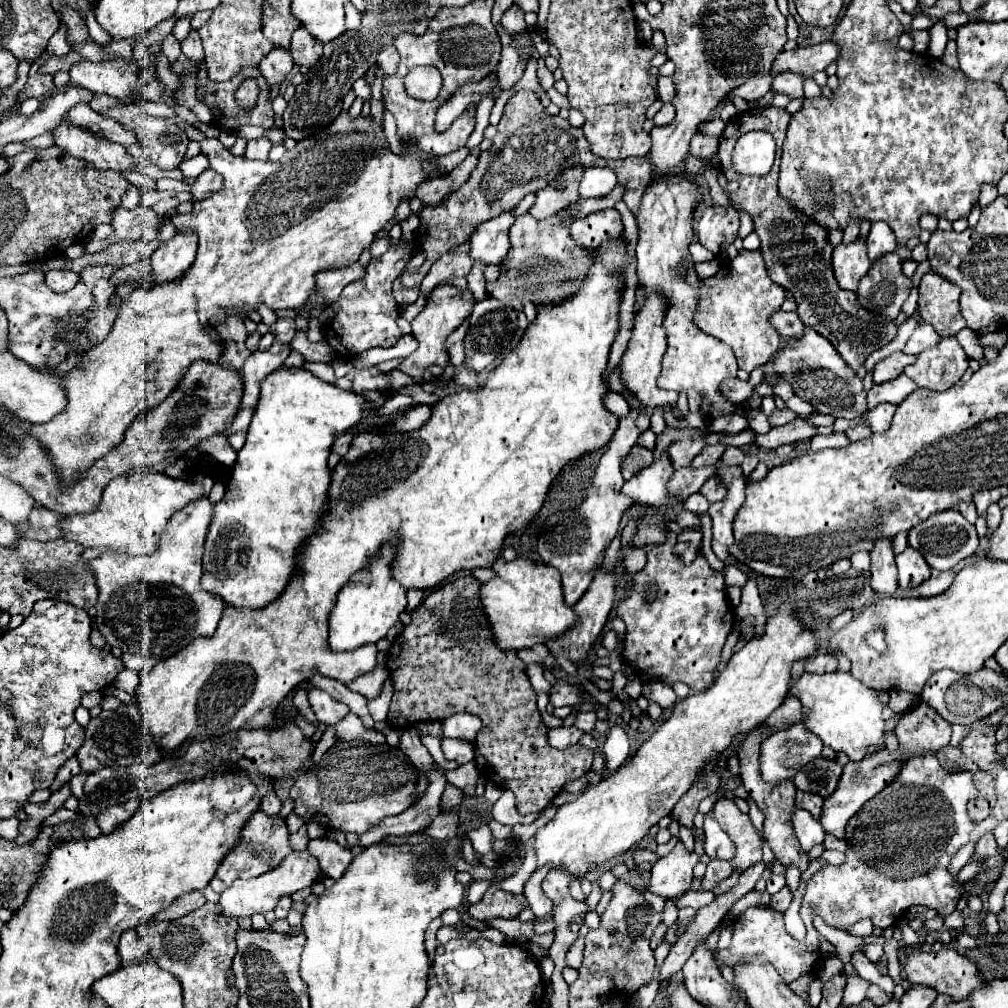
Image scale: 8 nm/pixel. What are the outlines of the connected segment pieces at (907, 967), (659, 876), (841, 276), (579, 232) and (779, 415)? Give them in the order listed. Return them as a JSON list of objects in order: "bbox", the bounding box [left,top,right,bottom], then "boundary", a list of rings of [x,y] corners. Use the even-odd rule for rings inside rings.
[{"bbox":[900,950,982,1002],"boundary":[[[940,950],[940,952],[912,952],[908,956],[900,956],[900,968],[902,974],[906,976],[906,980],[910,984],[926,984],[936,988],[940,994],[950,994],[952,1000],[960,1002],[966,1000],[966,996],[970,994],[970,990],[978,988],[982,984],[982,976],[976,968],[976,964],[972,964],[966,956],[958,954],[956,950]]]},{"bbox":[650,842,700,898],"boundary":[[[682,842],[666,856],[660,858],[650,872],[650,892],[662,898],[676,898],[690,890],[692,868],[698,864],[700,856],[688,850]]]},{"bbox":[832,240,870,292],"boundary":[[[854,240],[852,244],[840,244],[832,254],[832,270],[842,290],[858,292],[858,282],[868,274],[870,260],[866,254],[866,242]]]},{"bbox":[572,208,624,248],"boundary":[[[616,208],[594,212],[586,218],[578,218],[572,224],[572,236],[580,246],[598,248],[600,244],[620,238],[624,232],[622,216]]]},{"bbox":[768,408,796,428],"boundary":[[[784,408],[784,410],[776,410],[776,412],[772,412],[772,414],[768,416],[768,422],[770,422],[772,428],[776,428],[776,426],[784,426],[784,424],[792,422],[794,418],[796,418],[796,414],[794,414],[792,410]]]}]

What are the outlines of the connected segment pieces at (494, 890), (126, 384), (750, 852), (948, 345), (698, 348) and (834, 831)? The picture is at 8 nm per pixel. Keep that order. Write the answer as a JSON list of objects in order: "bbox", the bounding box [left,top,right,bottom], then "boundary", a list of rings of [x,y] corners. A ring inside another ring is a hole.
[{"bbox":[468,882,528,920],"boundary":[[[492,882],[486,890],[484,898],[468,908],[470,918],[474,920],[492,920],[492,918],[516,918],[524,908],[528,906],[524,896],[514,896],[504,890],[500,890],[498,882]]]},{"bbox":[28,112,436,484],"boundary":[[[340,112],[338,120],[334,120],[332,124],[328,124],[326,130],[318,132],[316,136],[310,136],[310,138],[298,142],[296,148],[294,148],[294,150],[288,150],[288,152],[282,156],[282,160],[278,160],[278,162],[260,162],[260,160],[246,160],[246,158],[240,158],[240,156],[232,156],[230,150],[224,148],[224,144],[222,144],[218,138],[206,138],[198,128],[194,128],[194,126],[188,124],[188,122],[184,122],[182,118],[168,118],[168,122],[178,122],[180,128],[184,128],[184,132],[188,134],[190,140],[200,142],[202,154],[206,154],[206,156],[210,158],[210,168],[212,168],[214,172],[218,172],[218,174],[224,176],[224,186],[226,186],[226,188],[214,192],[214,194],[208,196],[206,200],[194,202],[194,210],[192,210],[190,214],[184,214],[184,216],[182,216],[182,214],[174,214],[174,218],[172,218],[178,230],[184,230],[184,232],[196,232],[196,234],[198,234],[198,254],[196,254],[196,258],[194,258],[190,270],[186,270],[186,274],[184,274],[182,278],[178,278],[178,280],[174,280],[174,282],[158,284],[158,286],[154,286],[152,290],[140,290],[140,288],[134,290],[134,292],[120,304],[118,316],[116,316],[116,320],[114,320],[114,324],[112,324],[112,330],[110,330],[110,334],[106,336],[106,340],[104,340],[102,344],[96,344],[90,352],[86,352],[86,356],[80,356],[80,360],[76,362],[76,366],[74,366],[70,372],[66,372],[66,374],[62,376],[62,386],[64,386],[66,398],[68,398],[66,408],[64,408],[56,418],[52,418],[50,422],[46,422],[46,424],[36,424],[36,426],[30,426],[30,428],[28,428],[28,434],[30,434],[32,438],[36,438],[36,440],[42,444],[42,448],[48,452],[48,456],[50,456],[50,460],[52,460],[52,466],[54,466],[58,478],[60,478],[60,484],[70,484],[70,482],[76,480],[86,468],[90,468],[90,464],[94,464],[94,460],[98,460],[98,458],[102,458],[104,454],[108,454],[108,452],[114,448],[114,444],[120,444],[120,442],[124,440],[124,432],[126,432],[126,428],[130,426],[130,422],[132,422],[136,416],[140,416],[140,414],[152,410],[154,406],[158,406],[162,400],[166,400],[166,396],[170,396],[170,392],[174,392],[176,384],[182,380],[182,376],[186,374],[188,366],[190,366],[194,360],[208,360],[208,362],[214,362],[214,360],[220,358],[220,354],[224,352],[224,340],[222,340],[220,336],[218,336],[218,338],[212,338],[212,336],[208,334],[208,328],[214,328],[212,316],[216,316],[216,314],[218,314],[220,310],[224,310],[224,308],[226,308],[226,310],[234,310],[234,312],[244,314],[246,308],[256,310],[258,304],[266,304],[268,308],[278,310],[278,308],[296,308],[296,306],[300,306],[302,302],[306,302],[308,296],[310,296],[310,292],[312,292],[312,288],[314,288],[314,276],[316,276],[318,272],[322,272],[322,270],[328,270],[328,268],[334,268],[334,266],[342,268],[342,266],[350,266],[352,262],[356,262],[356,260],[360,258],[360,254],[372,246],[376,234],[386,226],[386,222],[390,222],[390,220],[394,218],[398,204],[400,204],[402,200],[412,200],[412,198],[416,196],[416,188],[418,188],[422,182],[430,180],[430,176],[422,170],[422,162],[424,162],[424,160],[428,160],[428,162],[434,162],[434,160],[436,160],[436,156],[430,156],[430,154],[422,152],[420,148],[416,148],[414,136],[408,136],[408,138],[402,138],[402,140],[400,140],[400,142],[402,142],[402,148],[408,152],[408,156],[396,156],[396,154],[390,150],[390,144],[388,144],[388,138],[386,138],[382,126],[378,126],[378,124],[372,120],[370,114],[368,114],[368,116],[358,114],[358,116],[352,118],[348,112]]]},{"bbox":[714,800,762,870],"boundary":[[[720,800],[714,806],[714,816],[722,824],[722,828],[732,834],[732,842],[736,846],[734,868],[746,870],[752,864],[762,862],[762,836],[752,826],[748,814],[742,814],[734,800]]]},{"bbox":[904,338,968,390],"boundary":[[[942,338],[938,348],[926,350],[910,364],[904,374],[910,376],[920,388],[946,390],[954,386],[968,370],[966,352],[960,348],[956,338]]]},{"bbox":[636,174,736,418],"boundary":[[[658,174],[652,184],[646,188],[642,197],[642,206],[640,206],[640,214],[638,214],[638,243],[636,247],[636,259],[638,260],[638,280],[644,286],[646,294],[658,290],[662,292],[662,296],[666,296],[670,300],[670,312],[666,314],[666,330],[668,330],[668,352],[662,360],[662,374],[658,378],[658,386],[664,390],[688,390],[694,388],[700,392],[702,398],[710,398],[714,408],[712,408],[712,418],[718,416],[726,416],[732,410],[732,404],[726,402],[720,392],[718,386],[724,378],[728,376],[736,376],[736,360],[734,360],[734,352],[730,352],[728,344],[722,344],[722,340],[704,334],[694,322],[690,322],[690,316],[696,308],[696,300],[698,300],[698,276],[694,270],[694,260],[688,252],[688,246],[694,238],[694,230],[692,230],[692,218],[694,218],[694,210],[696,206],[704,200],[704,186],[682,178],[682,174]]]},{"bbox":[820,748,904,838],"boundary":[[[898,748],[896,752],[878,750],[874,756],[868,756],[866,760],[848,762],[844,766],[844,772],[840,776],[840,784],[836,786],[834,794],[824,800],[824,808],[820,814],[820,824],[822,824],[824,832],[832,834],[836,838],[844,838],[844,830],[846,830],[848,820],[862,808],[862,804],[866,800],[874,798],[886,784],[890,784],[894,780],[894,776],[898,774],[898,766],[902,766],[902,762],[904,762],[904,750],[902,748]]]}]

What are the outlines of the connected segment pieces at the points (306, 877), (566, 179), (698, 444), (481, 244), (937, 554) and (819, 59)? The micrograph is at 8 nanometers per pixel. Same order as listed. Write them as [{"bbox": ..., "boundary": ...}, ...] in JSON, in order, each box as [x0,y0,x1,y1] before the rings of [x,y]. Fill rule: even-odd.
[{"bbox":[220,850,320,918],"boundary":[[[308,850],[292,852],[290,856],[286,856],[286,860],[282,860],[282,864],[278,868],[274,868],[274,870],[270,870],[258,878],[234,880],[234,884],[220,894],[222,912],[226,916],[234,916],[234,918],[264,914],[268,910],[274,910],[282,896],[292,896],[294,892],[312,886],[318,880],[318,876],[320,876],[320,864]]]},{"bbox":[530,164,586,220],"boundary":[[[582,164],[570,166],[570,168],[562,170],[546,188],[542,188],[538,192],[538,200],[530,208],[530,214],[534,218],[542,220],[542,218],[554,216],[562,208],[578,202],[578,198],[580,198],[578,184],[580,184],[580,178],[582,178],[584,170],[586,168]]]},{"bbox":[654,428,708,470],"boundary":[[[666,428],[660,434],[660,442],[656,442],[654,458],[660,454],[670,454],[674,470],[682,466],[690,466],[692,458],[706,446],[704,436],[708,434],[708,428]]]},{"bbox":[470,212,516,264],"boundary":[[[502,212],[500,216],[478,224],[470,236],[472,242],[472,258],[482,260],[486,264],[500,264],[510,248],[508,230],[514,224],[516,216],[510,212]]]},{"bbox":[908,510,978,570],"boundary":[[[956,510],[950,512],[940,512],[938,516],[930,516],[930,520],[926,520],[926,524],[918,524],[918,528],[912,528],[908,532],[908,544],[916,550],[922,552],[922,556],[926,558],[926,562],[934,568],[934,570],[950,570],[954,566],[958,566],[964,558],[972,556],[978,548],[978,534],[974,530],[974,524],[966,522],[962,514],[958,514]],[[926,538],[930,538],[930,544],[922,544],[926,542]]]},{"bbox":[770,40,838,76],"boundary":[[[828,40],[828,42],[816,44],[816,46],[782,52],[774,60],[770,74],[794,72],[798,76],[812,76],[818,70],[826,70],[828,64],[832,64],[836,58],[838,58],[838,46],[832,40]]]}]

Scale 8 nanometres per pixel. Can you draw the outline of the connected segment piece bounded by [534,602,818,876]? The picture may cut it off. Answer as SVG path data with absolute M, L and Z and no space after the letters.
M788 604L780 606L780 612L772 616L766 624L766 634L760 640L750 640L738 654L732 656L728 666L718 674L716 682L704 690L690 694L672 708L672 716L638 748L638 752L626 762L624 768L618 768L614 774L606 776L600 784L588 786L588 790L578 796L574 802L568 802L558 808L552 822L540 828L534 836L538 866L552 862L554 866L564 866L574 876L586 876L588 866L608 862L624 852L632 850L648 834L648 828L660 822L660 818L670 816L676 802L688 788L700 778L702 770L716 762L716 758L730 748L734 736L746 734L760 726L786 698L790 686L790 668L796 660L808 660L816 654L818 636L816 630L806 628L798 618L788 612Z

